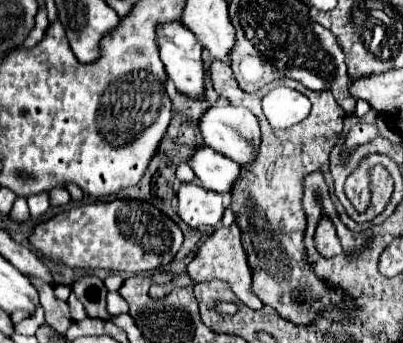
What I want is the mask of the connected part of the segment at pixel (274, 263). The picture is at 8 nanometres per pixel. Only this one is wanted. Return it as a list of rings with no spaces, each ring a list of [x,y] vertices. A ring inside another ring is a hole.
[[[213,60],[213,64],[211,64],[211,82],[213,82],[215,92],[219,96],[227,98],[229,104],[249,108],[257,116],[259,126],[261,126],[261,146],[259,146],[257,158],[253,162],[249,162],[249,166],[241,166],[237,186],[233,186],[233,194],[231,194],[231,210],[235,212],[237,226],[241,226],[243,248],[247,252],[249,268],[253,274],[253,282],[251,282],[253,294],[265,306],[275,308],[283,318],[287,318],[295,324],[313,322],[315,318],[319,318],[323,308],[333,308],[333,306],[345,308],[345,304],[351,304],[349,298],[341,290],[319,280],[315,276],[315,272],[311,270],[311,266],[305,262],[305,246],[303,246],[305,214],[301,208],[303,178],[313,170],[321,170],[325,174],[327,184],[329,184],[331,200],[337,206],[337,212],[339,212],[341,220],[345,222],[345,226],[355,232],[371,226],[371,224],[353,222],[347,216],[345,208],[339,204],[335,190],[333,190],[333,178],[329,172],[329,154],[331,154],[333,146],[337,144],[339,134],[343,132],[345,112],[341,110],[341,106],[333,98],[331,90],[313,92],[293,78],[279,78],[253,94],[241,92],[241,88],[237,86],[237,82],[233,78],[231,68],[221,66],[221,62],[217,62],[217,60]],[[281,84],[307,94],[313,108],[301,124],[295,124],[289,130],[281,132],[281,136],[277,136],[261,112],[261,98],[269,90],[273,90],[275,86],[281,86]]]

